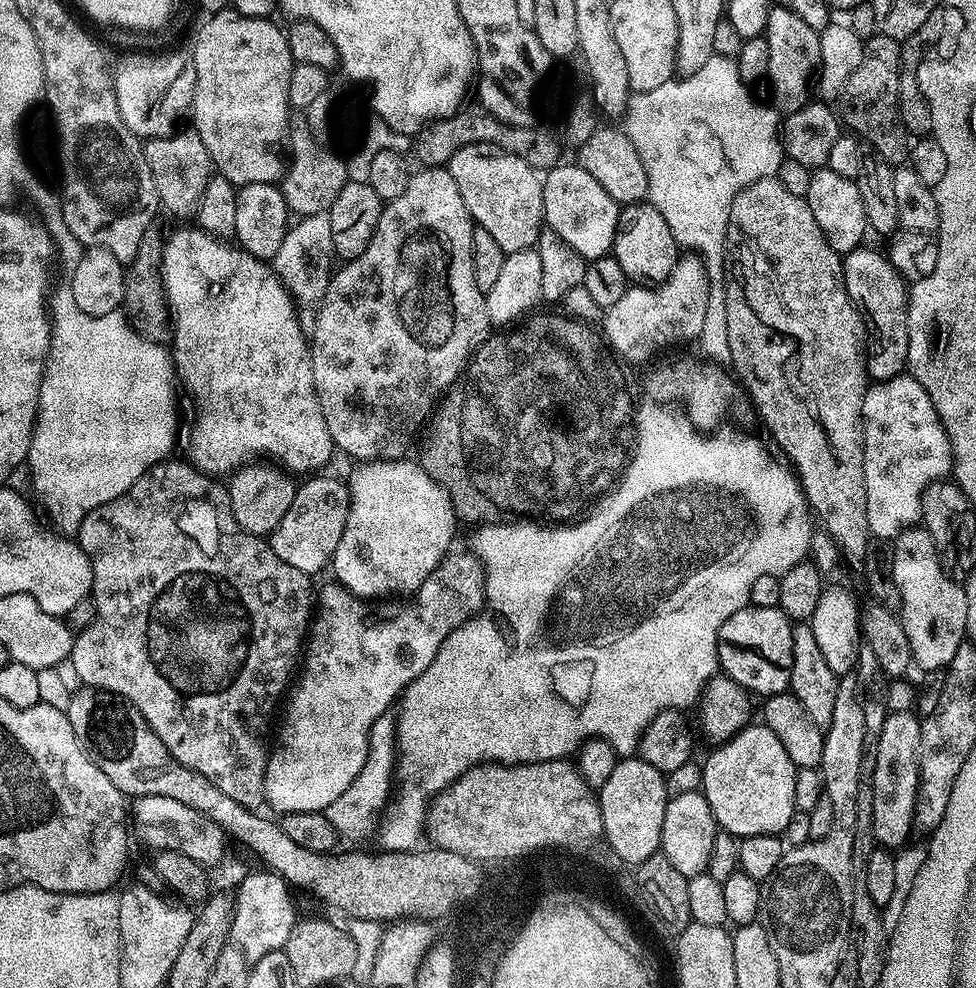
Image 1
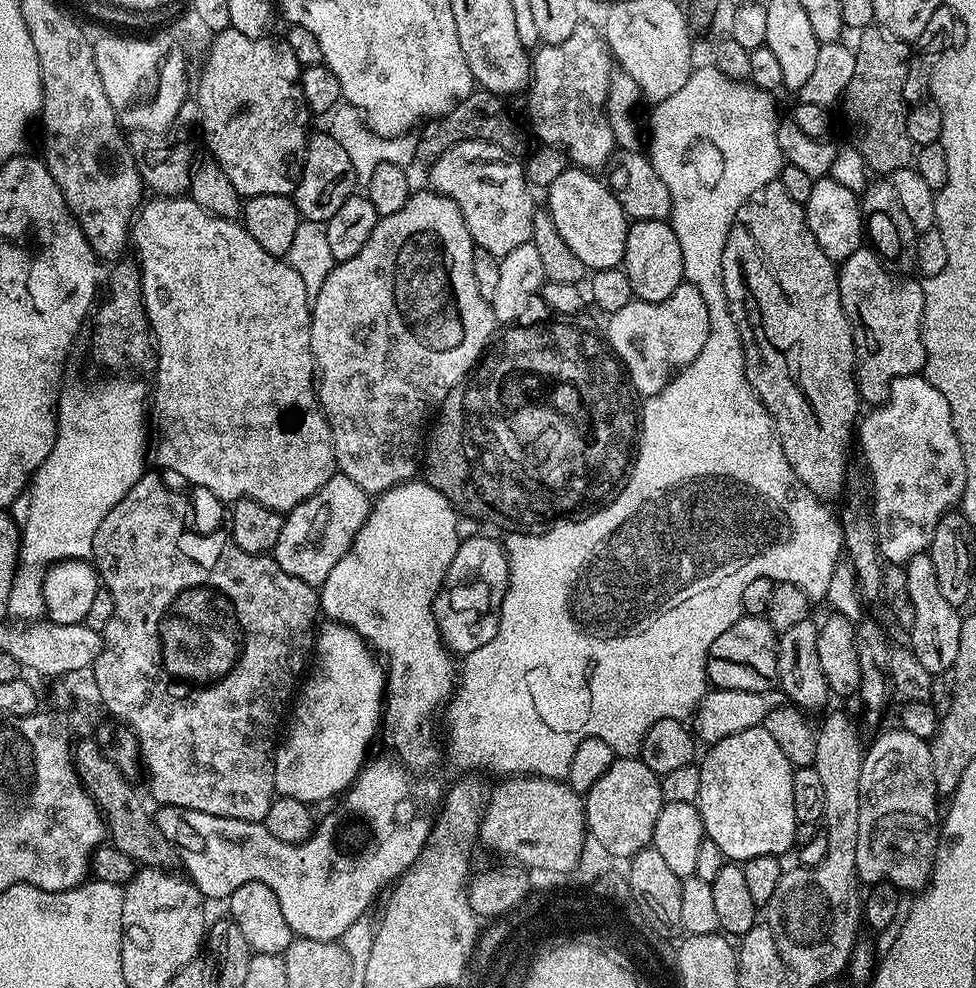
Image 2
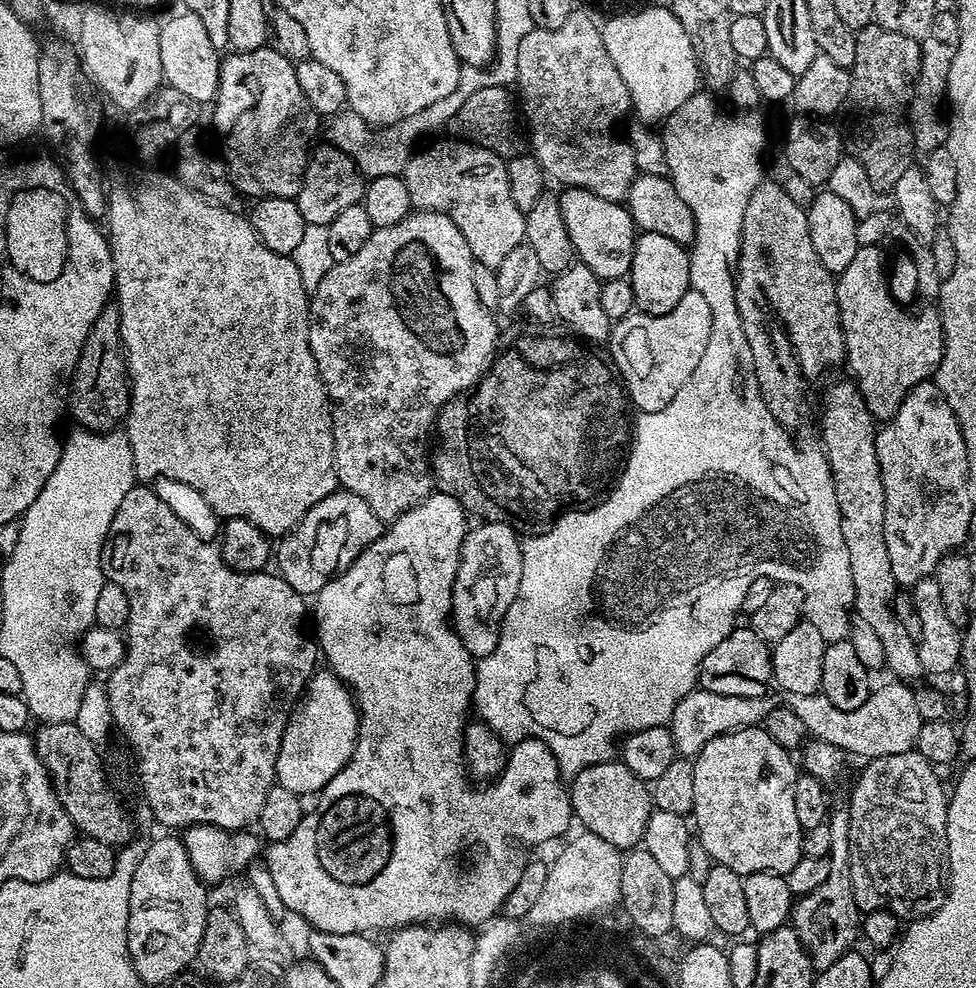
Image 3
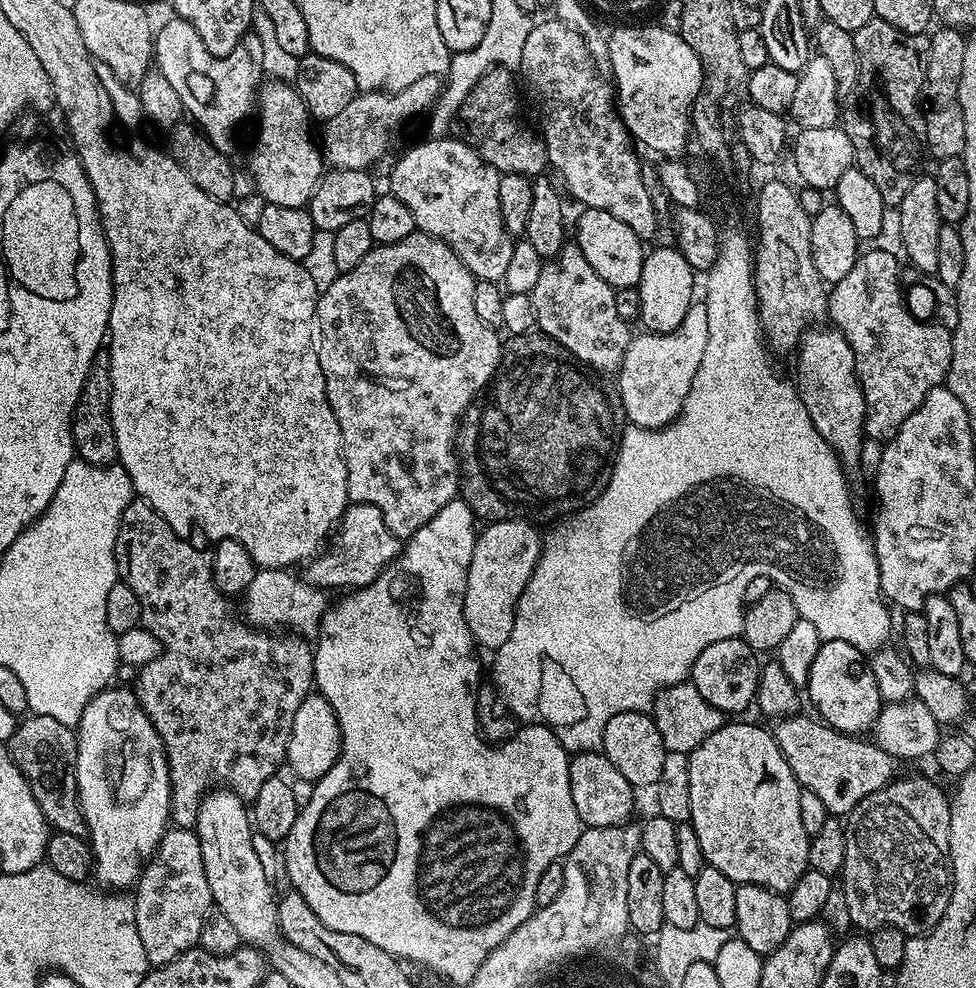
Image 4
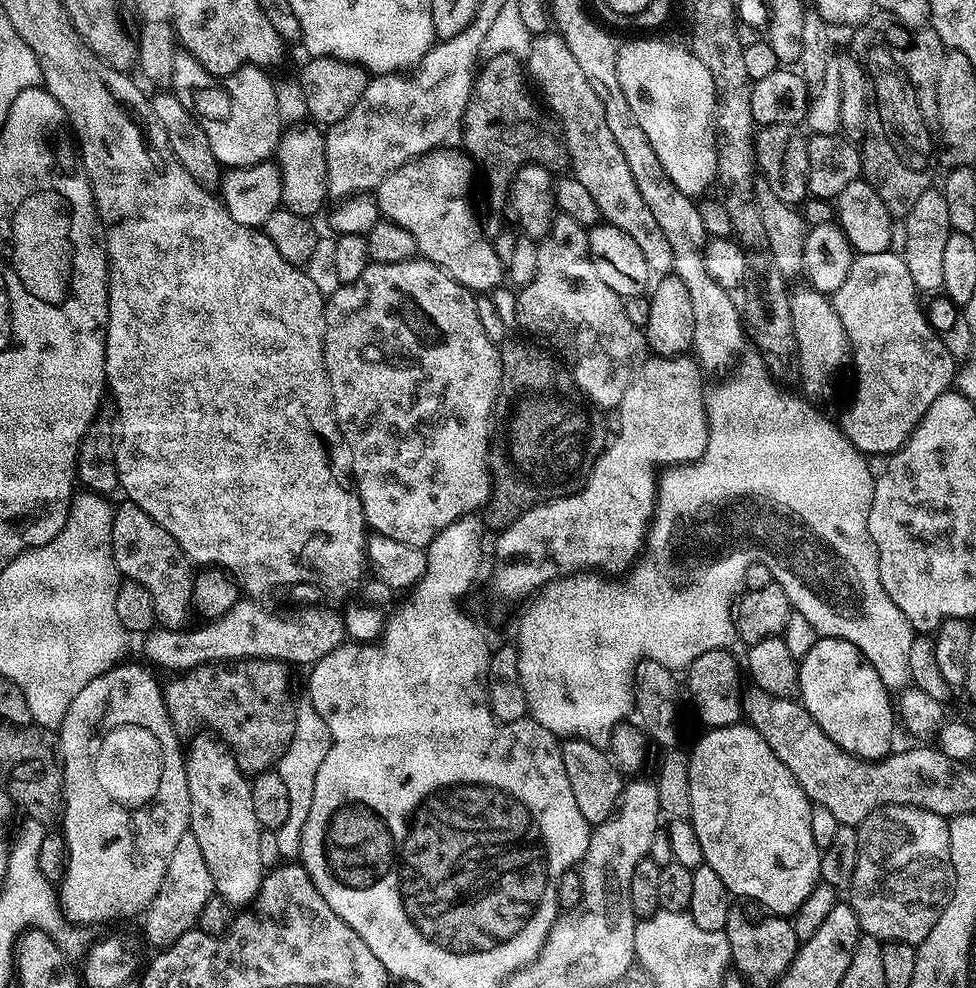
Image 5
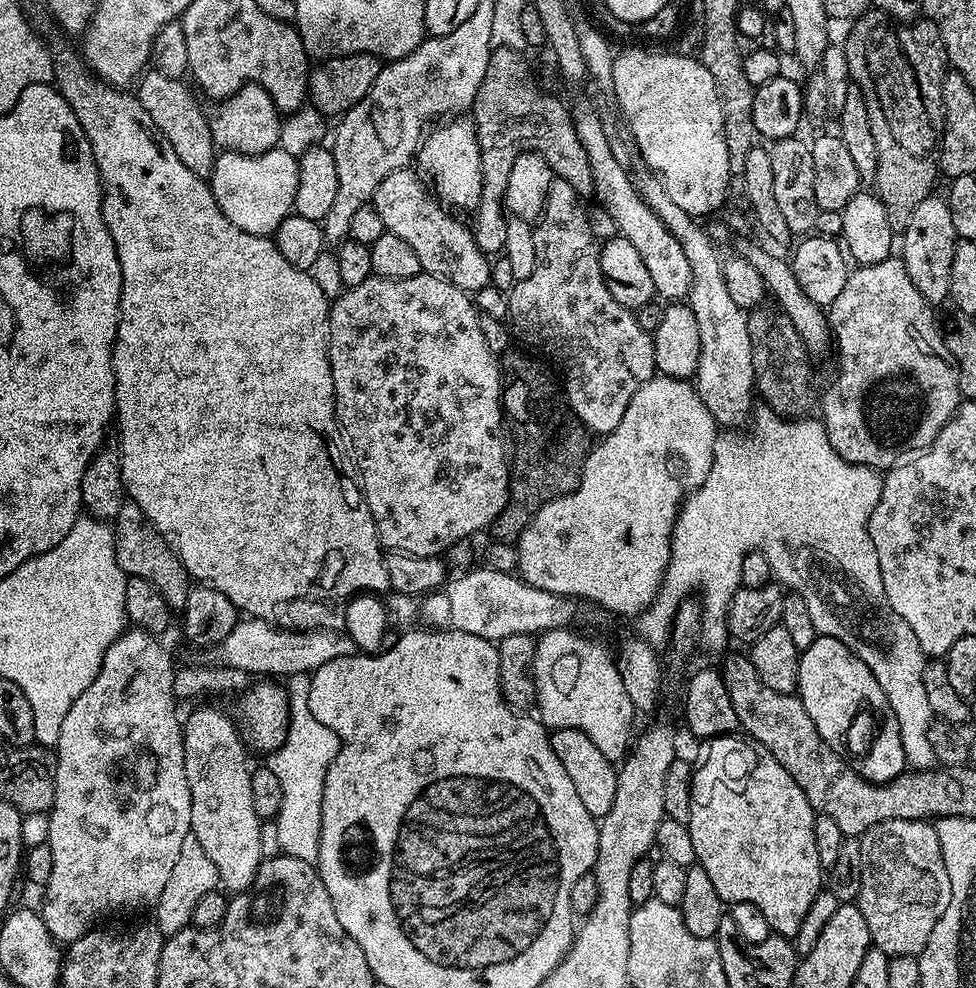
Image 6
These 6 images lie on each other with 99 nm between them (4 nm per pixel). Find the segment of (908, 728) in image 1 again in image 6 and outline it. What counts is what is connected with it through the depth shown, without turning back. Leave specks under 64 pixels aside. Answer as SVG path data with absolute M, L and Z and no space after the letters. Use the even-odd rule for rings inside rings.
M927 819L887 820L878 822L870 830L866 830L863 836L859 837L859 841L862 850L862 882L858 903L862 910L862 918L866 918L873 945L890 958L919 957L926 942L930 942L934 926L938 926L938 918L946 914L946 906L950 906L952 893L950 874L946 870L942 846L938 842L935 827Z

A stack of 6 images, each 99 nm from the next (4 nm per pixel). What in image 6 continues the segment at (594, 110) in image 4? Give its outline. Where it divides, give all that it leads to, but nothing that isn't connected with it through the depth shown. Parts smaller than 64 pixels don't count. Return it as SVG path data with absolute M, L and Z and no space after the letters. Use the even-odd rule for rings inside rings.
M580 104L573 109L573 120L579 140L587 150L592 176L595 179L595 199L608 211L615 221L619 235L624 236L637 247L646 270L654 282L657 295L670 302L685 299L692 287L690 264L683 253L681 243L670 234L665 224L658 218L644 200L626 171L627 167L614 157L610 150L609 131L605 130L601 118L592 110Z

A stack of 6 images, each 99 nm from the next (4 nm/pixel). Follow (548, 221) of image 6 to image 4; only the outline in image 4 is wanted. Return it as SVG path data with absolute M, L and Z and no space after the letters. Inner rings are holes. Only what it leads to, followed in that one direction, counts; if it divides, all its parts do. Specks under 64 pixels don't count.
M575 242L565 243L561 252L542 266L542 274L538 274L538 283L530 295L536 328L543 335L561 344L569 357L577 356L572 358L581 365L589 364L593 373L619 373L633 329L628 329L629 321L622 319L618 306L614 306L616 289L598 278L594 266L586 262L586 254L582 254Z

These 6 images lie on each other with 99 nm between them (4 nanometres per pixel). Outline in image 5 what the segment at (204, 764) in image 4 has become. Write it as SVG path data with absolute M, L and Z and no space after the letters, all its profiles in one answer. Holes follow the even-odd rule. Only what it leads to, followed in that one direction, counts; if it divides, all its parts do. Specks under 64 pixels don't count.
M131 502L117 503L112 514L112 553L121 577L138 582L150 590L154 598L156 624L165 628L183 629L193 611L192 582L194 565L178 542L146 510ZM282 660L236 662L231 666L225 666L223 663L200 664L196 668L191 668L188 672L169 679L172 681L170 681L169 684L165 683L163 685L164 701L166 702L166 710L170 714L170 722L175 726L177 733L183 734L185 737L188 735L188 738L195 737L201 730L207 730L209 733L215 734L223 743L231 748L232 754L236 758L236 765L239 766L240 771L245 774L255 774L275 769L277 765L279 765L280 759L284 756L285 750L290 746L292 735L296 729L296 705L298 700L297 697L292 697L292 672L293 669Z

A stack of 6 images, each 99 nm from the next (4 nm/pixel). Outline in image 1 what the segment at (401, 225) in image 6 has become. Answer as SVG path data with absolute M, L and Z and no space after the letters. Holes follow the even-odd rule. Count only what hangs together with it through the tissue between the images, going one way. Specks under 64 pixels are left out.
M497 144L462 146L462 150L458 150L458 154L454 154L454 158L448 160L446 167L462 193L462 202L466 202L466 210L472 217L475 227L487 230L494 237L494 242L502 246L505 254L526 250L535 245L540 237L540 229L545 227L544 203L542 202L544 182L537 169L532 168L522 158L500 149Z

